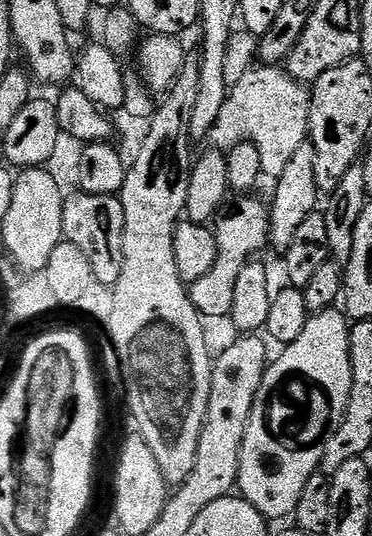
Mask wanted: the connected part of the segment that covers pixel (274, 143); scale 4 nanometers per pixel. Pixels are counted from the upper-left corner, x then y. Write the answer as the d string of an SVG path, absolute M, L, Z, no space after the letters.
M257 64L229 88L226 103L222 103L222 112L218 114L218 123L214 123L210 134L211 144L227 151L243 141L254 143L258 155L262 155L263 176L278 178L282 171L286 171L286 163L290 163L294 151L309 140L308 112L311 106L309 90L293 79L287 68Z

